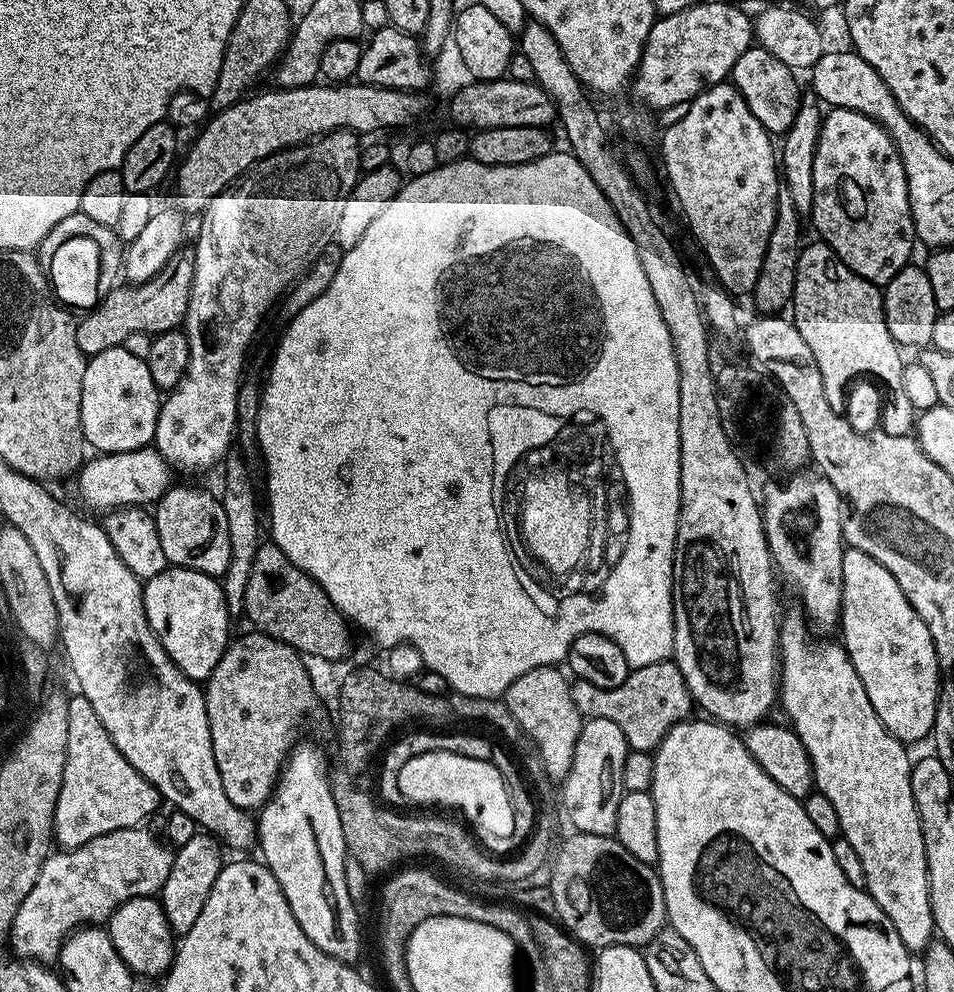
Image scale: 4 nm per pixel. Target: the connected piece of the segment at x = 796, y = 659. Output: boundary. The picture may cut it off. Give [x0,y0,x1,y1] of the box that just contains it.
[778,611,936,954]

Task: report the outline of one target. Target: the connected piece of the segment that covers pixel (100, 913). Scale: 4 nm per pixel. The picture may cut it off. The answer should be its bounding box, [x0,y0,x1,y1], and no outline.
[10,826,173,966]

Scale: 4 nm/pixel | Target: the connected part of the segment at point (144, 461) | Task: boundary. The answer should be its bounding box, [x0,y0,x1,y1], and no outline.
[75,446,170,514]

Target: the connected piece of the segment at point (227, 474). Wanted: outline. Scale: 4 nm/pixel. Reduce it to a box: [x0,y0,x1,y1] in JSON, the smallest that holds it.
[220,448,262,618]

